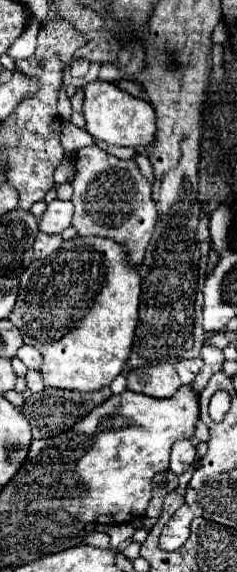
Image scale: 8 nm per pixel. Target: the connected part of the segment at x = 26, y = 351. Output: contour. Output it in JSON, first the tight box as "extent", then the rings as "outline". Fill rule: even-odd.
{"extent":[18,345,42,369],"outline":[[[22,345],[22,347],[18,349],[18,359],[20,359],[28,369],[40,369],[40,365],[42,365],[42,355],[40,355],[34,347],[30,347],[30,345]]]}

